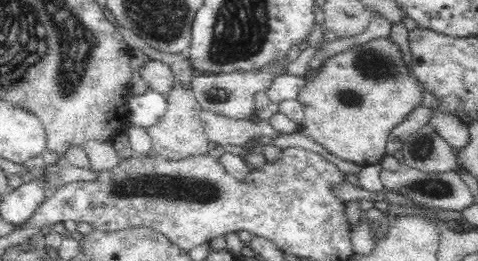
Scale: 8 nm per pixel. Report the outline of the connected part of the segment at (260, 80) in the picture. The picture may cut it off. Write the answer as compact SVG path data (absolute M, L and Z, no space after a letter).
M289 54L271 58L258 68L248 70L235 70L223 73L205 74L196 73L191 79L191 86L197 102L202 108L213 112L219 112L231 116L233 119L253 118L255 109L255 97L258 92L267 92L275 82L279 73L287 71L291 57Z

